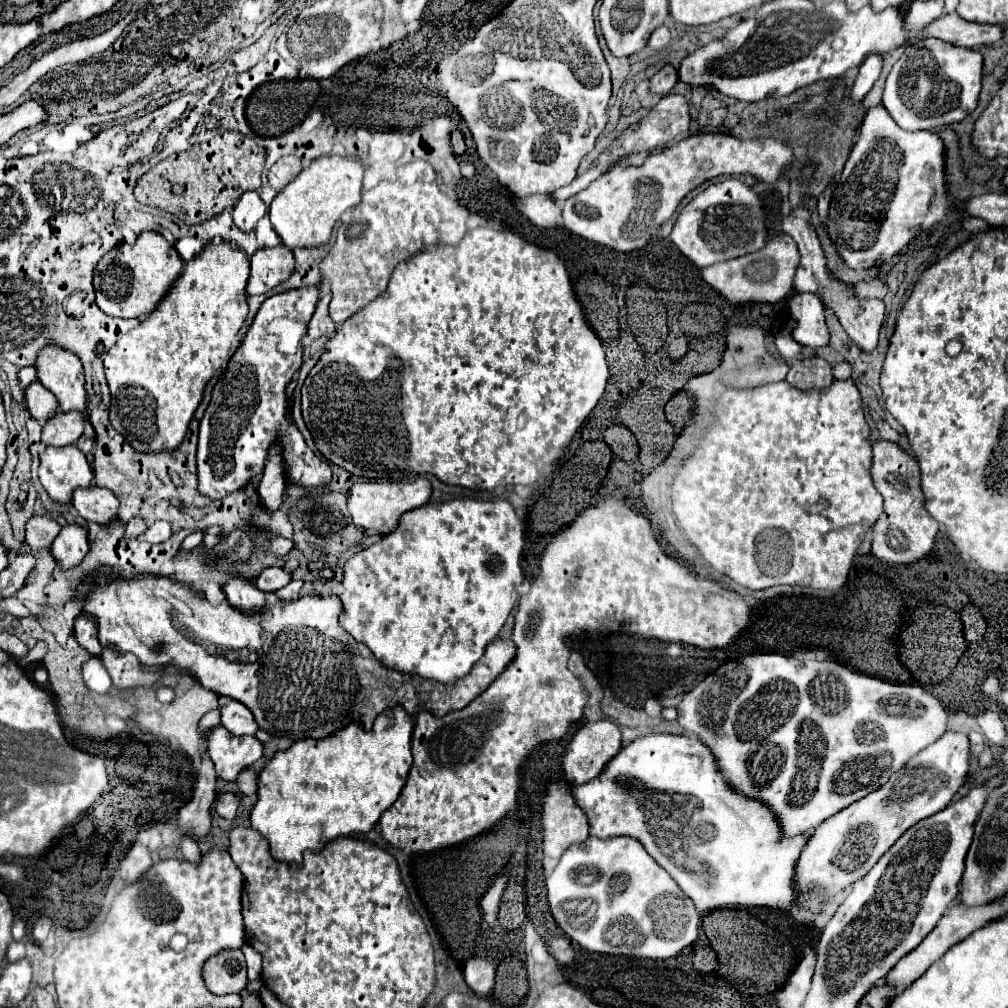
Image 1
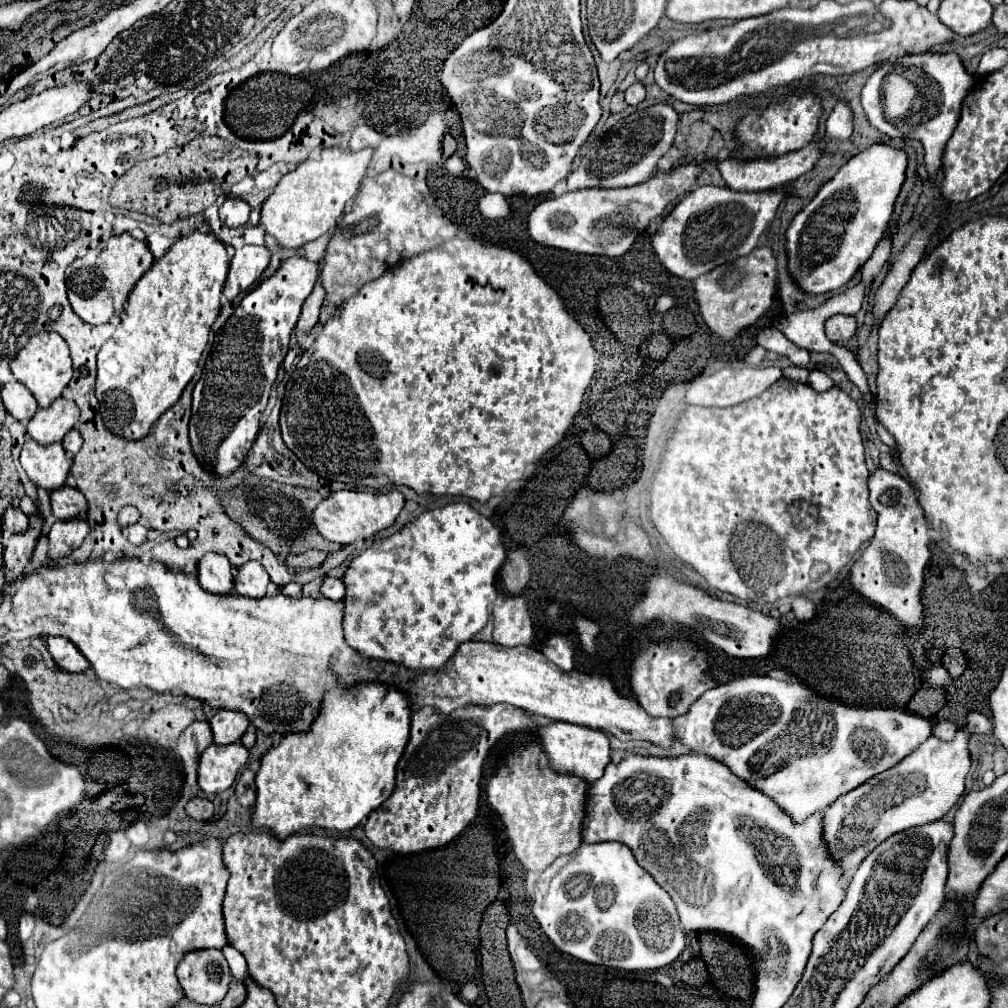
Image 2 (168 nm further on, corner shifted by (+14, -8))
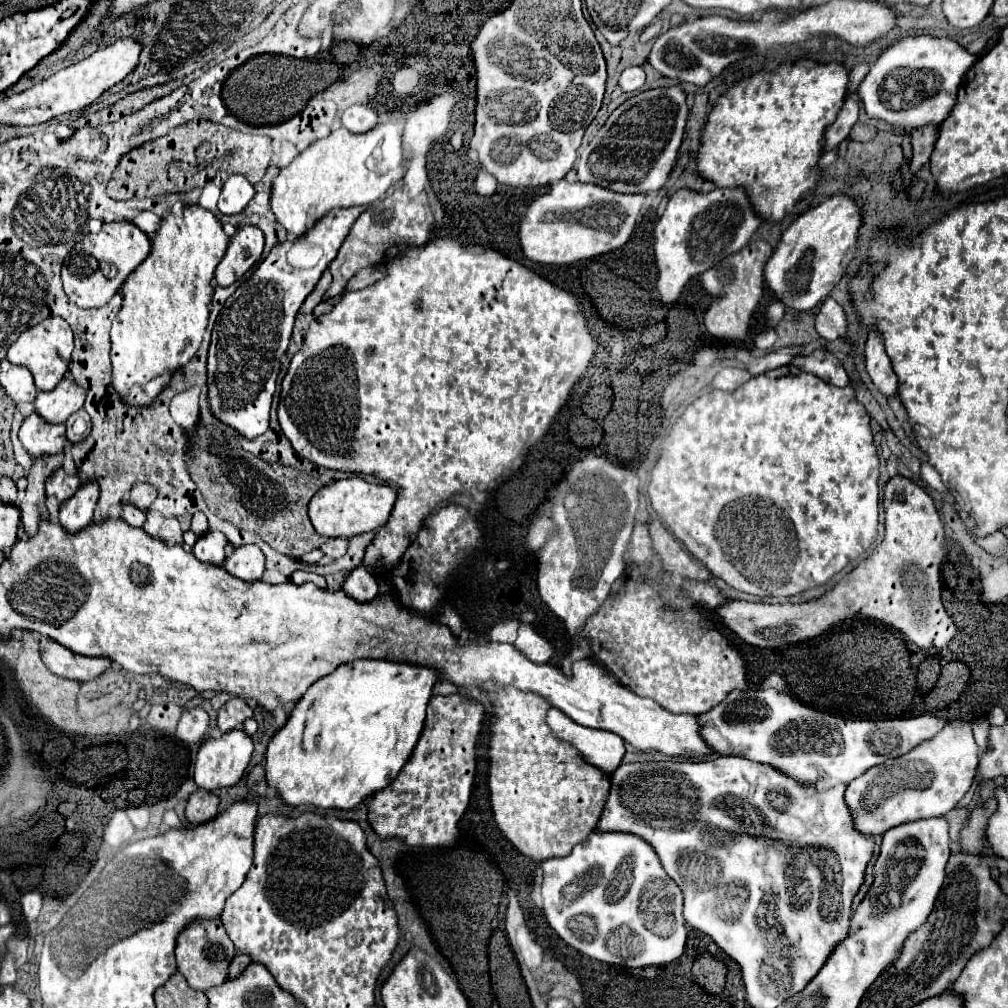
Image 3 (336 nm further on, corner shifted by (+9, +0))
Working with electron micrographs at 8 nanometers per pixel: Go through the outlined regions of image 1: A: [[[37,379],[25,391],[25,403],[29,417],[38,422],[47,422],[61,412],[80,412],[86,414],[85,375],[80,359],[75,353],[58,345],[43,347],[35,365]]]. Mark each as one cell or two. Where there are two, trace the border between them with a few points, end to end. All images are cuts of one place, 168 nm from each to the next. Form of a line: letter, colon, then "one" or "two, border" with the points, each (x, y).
A: two, border (38, 381), (53, 394), (60, 410)

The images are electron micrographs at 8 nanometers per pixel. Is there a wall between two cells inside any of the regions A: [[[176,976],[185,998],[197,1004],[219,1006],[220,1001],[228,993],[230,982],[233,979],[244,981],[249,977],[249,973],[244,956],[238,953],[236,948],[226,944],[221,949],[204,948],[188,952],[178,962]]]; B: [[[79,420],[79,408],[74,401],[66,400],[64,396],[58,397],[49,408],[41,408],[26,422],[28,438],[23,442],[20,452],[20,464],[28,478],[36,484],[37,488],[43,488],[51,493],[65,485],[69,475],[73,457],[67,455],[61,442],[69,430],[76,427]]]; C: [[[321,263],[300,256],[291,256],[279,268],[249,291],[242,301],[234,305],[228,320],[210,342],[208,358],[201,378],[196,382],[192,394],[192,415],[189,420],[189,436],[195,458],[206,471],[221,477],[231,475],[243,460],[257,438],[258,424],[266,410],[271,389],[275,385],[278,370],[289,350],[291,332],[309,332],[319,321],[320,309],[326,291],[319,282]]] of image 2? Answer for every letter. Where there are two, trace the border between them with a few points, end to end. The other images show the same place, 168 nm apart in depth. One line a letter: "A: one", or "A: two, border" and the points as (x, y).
A: two, border (221, 948), (227, 963), (233, 978)
B: two, border (28, 437), (31, 436), (44, 444), (60, 443)
C: two, border (318, 280), (313, 285), (300, 308), (295, 329)

